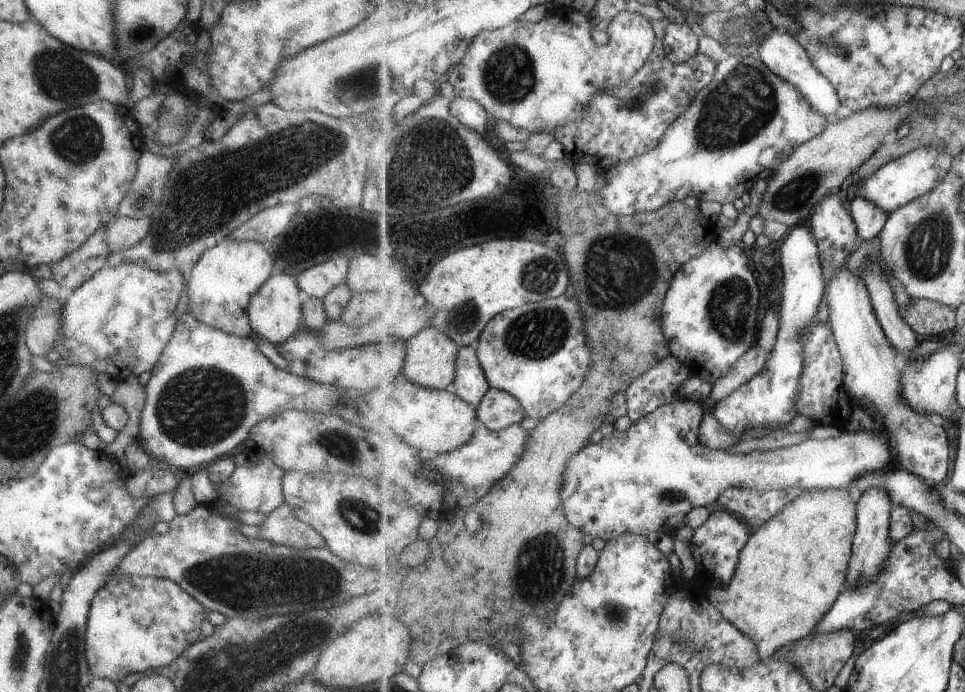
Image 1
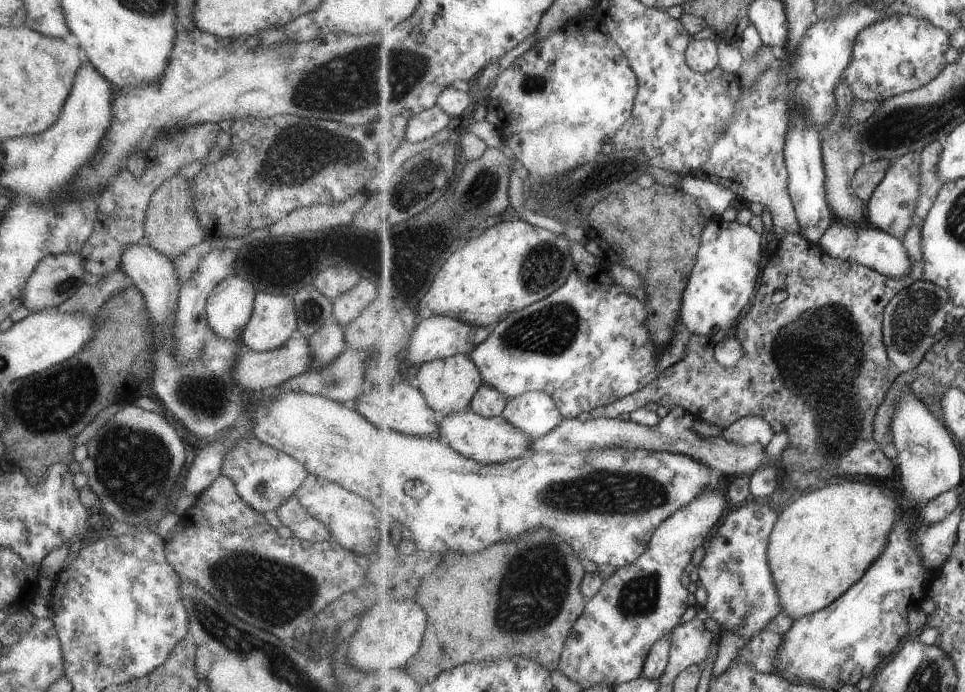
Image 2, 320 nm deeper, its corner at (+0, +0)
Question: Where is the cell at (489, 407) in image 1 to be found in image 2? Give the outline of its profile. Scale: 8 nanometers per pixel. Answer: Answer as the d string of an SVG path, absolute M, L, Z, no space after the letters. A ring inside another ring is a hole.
M529 392L511 398L502 417L532 440L547 436L563 420L556 401L545 392Z

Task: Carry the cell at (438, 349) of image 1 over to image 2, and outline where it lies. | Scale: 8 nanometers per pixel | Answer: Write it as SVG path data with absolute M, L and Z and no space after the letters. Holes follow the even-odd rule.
M467 354L427 362L410 372L410 375L415 386L423 392L429 407L441 417L457 410L468 410L482 384L480 369Z

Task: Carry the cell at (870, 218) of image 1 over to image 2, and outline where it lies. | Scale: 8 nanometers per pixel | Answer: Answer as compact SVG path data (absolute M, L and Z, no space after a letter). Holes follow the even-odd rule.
M921 153L903 156L894 159L891 162L891 170L887 172L887 176L877 186L872 200L866 204L867 208L867 222L883 230L884 232L891 233L896 238L903 238L909 228L913 225L913 212L917 209L917 200L921 197Z

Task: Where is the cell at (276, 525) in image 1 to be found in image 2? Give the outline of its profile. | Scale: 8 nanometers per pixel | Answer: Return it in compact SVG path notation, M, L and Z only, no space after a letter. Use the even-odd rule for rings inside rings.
M290 497L276 509L277 518L282 526L288 528L293 538L309 542L328 541L329 532L321 522L313 519Z

